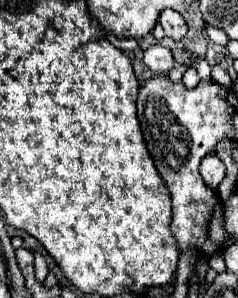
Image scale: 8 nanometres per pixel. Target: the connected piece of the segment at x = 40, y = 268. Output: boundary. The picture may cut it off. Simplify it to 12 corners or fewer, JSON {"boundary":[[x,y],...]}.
{"boundary":[[35,253],[35,277],[45,281],[47,269],[45,257]]}

